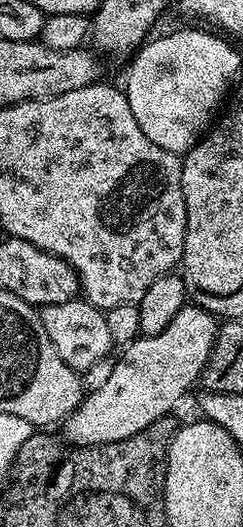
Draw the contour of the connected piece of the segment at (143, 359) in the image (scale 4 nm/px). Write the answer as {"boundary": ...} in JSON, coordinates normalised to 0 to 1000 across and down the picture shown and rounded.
{"boundary":[[[761,579],[700,609],[700,617],[646,638],[588,638],[523,653],[510,666],[465,693],[465,708],[436,731],[412,738],[358,744],[329,761],[329,770],[259,797],[263,825],[296,839],[300,850],[399,848],[424,841],[502,837],[519,829],[551,829],[601,806],[650,799],[671,787],[720,782],[724,763],[786,738],[811,732],[815,721],[835,713],[840,694],[872,668],[897,626],[893,600],[840,590],[802,579]]]}

